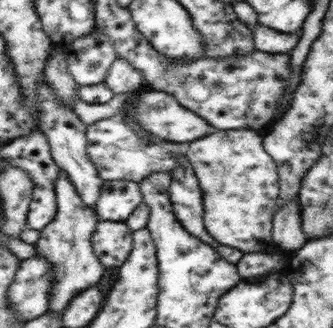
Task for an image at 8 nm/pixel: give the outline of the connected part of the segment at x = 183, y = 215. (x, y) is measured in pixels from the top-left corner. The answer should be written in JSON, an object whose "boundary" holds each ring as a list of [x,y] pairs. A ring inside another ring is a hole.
{"boundary":[[[178,157],[178,168],[171,172],[169,197],[178,222],[188,231],[188,234],[209,244],[220,256],[235,265],[244,252],[236,248],[220,244],[206,230],[203,221],[203,194],[192,164],[184,157]]]}

